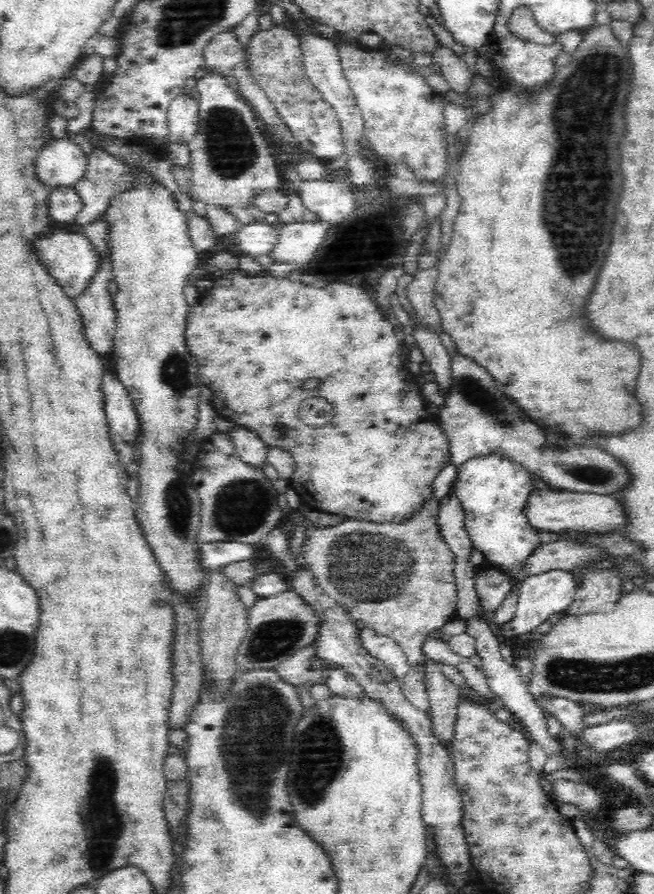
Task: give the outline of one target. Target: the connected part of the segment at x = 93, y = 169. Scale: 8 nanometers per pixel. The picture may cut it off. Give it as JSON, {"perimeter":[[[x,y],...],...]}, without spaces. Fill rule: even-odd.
{"perimeter":[[[96,147],[89,156],[84,176],[73,186],[83,202],[83,209],[75,222],[84,226],[100,218],[111,203],[112,196],[129,191],[132,177],[131,168],[120,158]]]}

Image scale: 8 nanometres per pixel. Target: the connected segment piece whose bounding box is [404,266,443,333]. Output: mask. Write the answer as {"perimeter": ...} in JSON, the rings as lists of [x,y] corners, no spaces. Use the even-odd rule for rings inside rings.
{"perimeter":[[[436,266],[418,271],[405,287],[405,297],[417,312],[417,318],[434,332],[442,332],[439,308],[435,306]]]}

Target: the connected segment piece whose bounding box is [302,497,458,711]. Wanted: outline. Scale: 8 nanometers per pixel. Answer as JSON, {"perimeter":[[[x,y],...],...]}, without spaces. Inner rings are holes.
{"perimeter":[[[434,497],[424,504],[416,516],[403,523],[344,520],[333,527],[313,528],[302,547],[305,562],[312,568],[317,584],[325,594],[343,605],[352,620],[364,622],[364,629],[374,630],[380,636],[390,636],[402,647],[409,662],[409,670],[399,683],[404,696],[421,711],[428,711],[431,705],[425,683],[430,658],[424,654],[424,641],[430,632],[458,618],[455,554],[441,535],[438,524],[440,510],[442,502]]]}

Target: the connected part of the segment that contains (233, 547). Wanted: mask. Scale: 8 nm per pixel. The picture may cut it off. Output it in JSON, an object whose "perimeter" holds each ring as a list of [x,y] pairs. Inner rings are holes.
{"perimeter":[[[206,542],[199,549],[200,564],[204,570],[208,567],[222,569],[227,564],[250,560],[256,556],[256,548],[240,542]]]}

